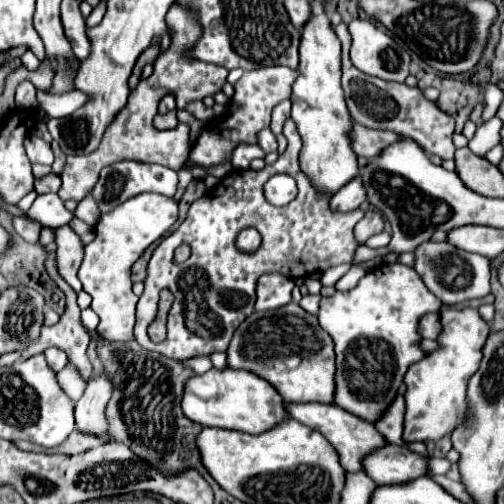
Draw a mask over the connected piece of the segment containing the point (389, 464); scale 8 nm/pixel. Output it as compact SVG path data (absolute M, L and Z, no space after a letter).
M388 444L372 452L364 460L364 472L376 484L408 484L416 478L428 476L428 458L408 450L406 446Z

